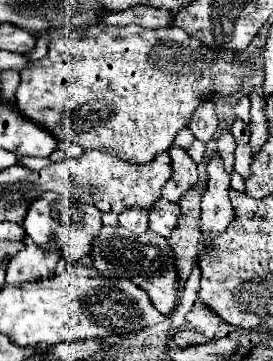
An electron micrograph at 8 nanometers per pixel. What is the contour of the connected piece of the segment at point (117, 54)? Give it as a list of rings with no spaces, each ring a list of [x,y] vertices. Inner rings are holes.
[[[140,25],[60,29],[48,47],[48,55],[32,61],[32,65],[22,71],[22,83],[18,87],[18,113],[46,129],[58,141],[76,143],[84,151],[102,149],[126,161],[146,163],[174,143],[178,129],[188,125],[200,97],[208,97],[212,93],[240,93],[242,77],[246,75],[248,63],[242,63],[232,53],[206,49],[198,39],[178,27],[160,27],[154,31]]]

